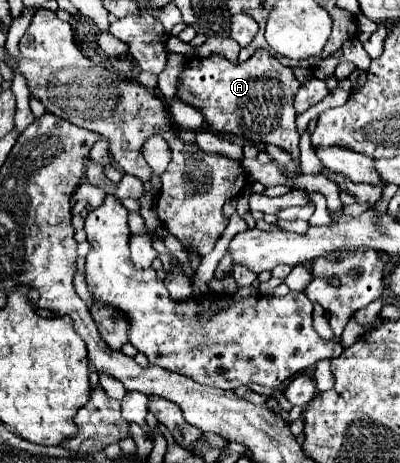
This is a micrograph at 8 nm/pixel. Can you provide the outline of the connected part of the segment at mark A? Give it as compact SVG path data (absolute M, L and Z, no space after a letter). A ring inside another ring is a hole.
M257 49L253 57L245 63L233 65L223 55L211 55L207 59L195 57L187 61L181 81L179 81L179 93L177 97L185 101L187 105L195 107L203 113L205 123L219 135L235 135L239 139L245 139L249 143L271 143L281 147L283 151L289 151L293 161L299 165L299 131L295 127L295 109L293 109L293 97L299 89L299 81L293 77L293 71L285 65L281 65L275 57L271 57L265 49Z

